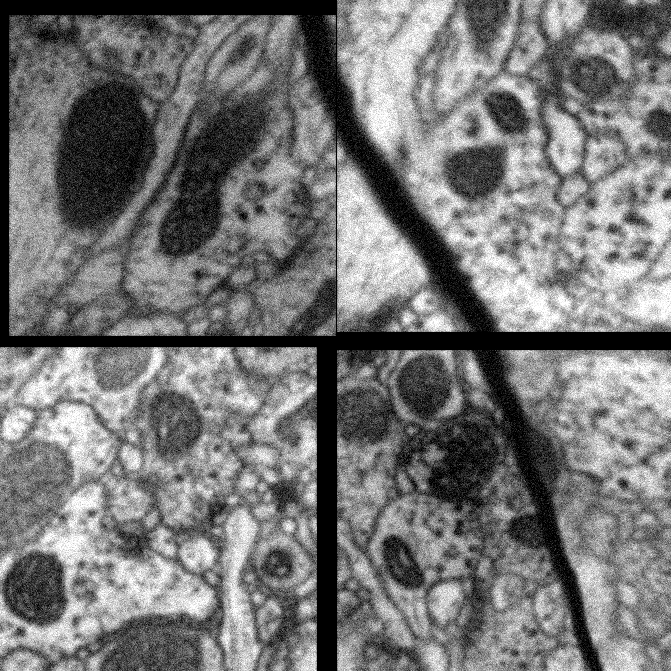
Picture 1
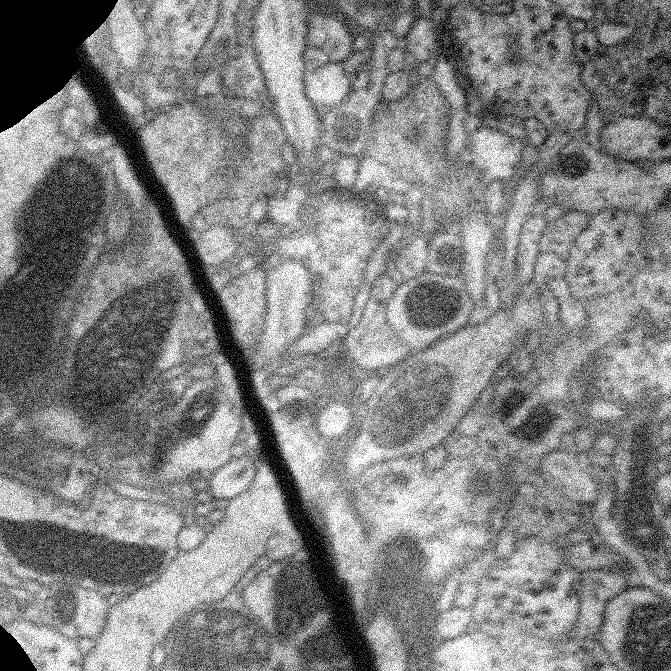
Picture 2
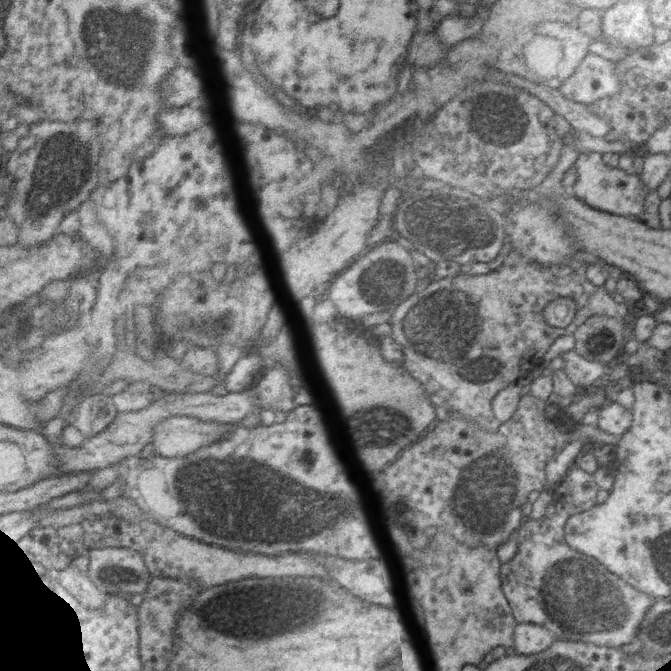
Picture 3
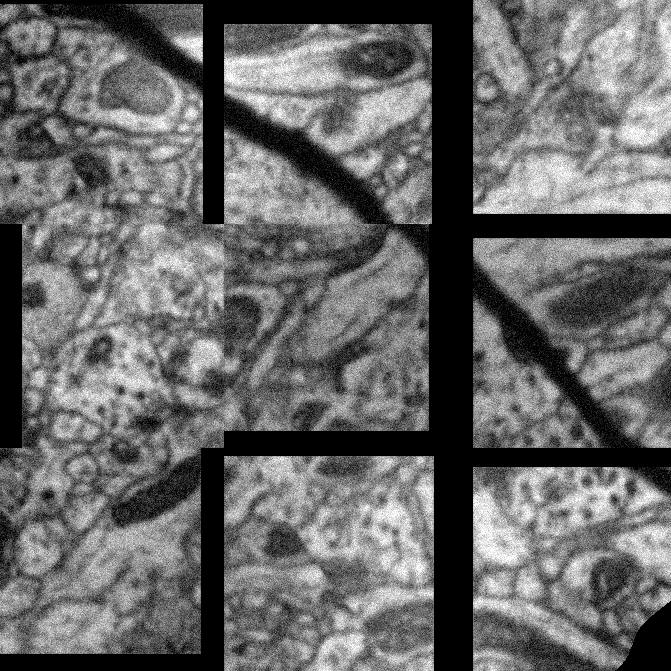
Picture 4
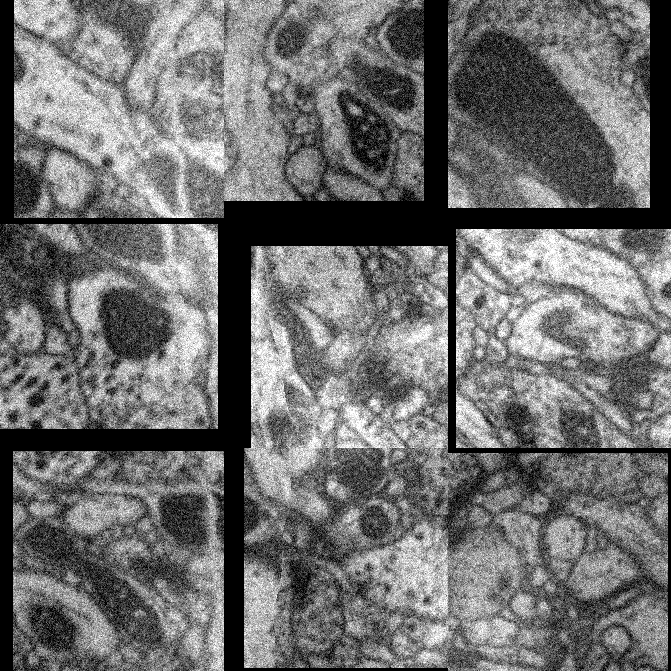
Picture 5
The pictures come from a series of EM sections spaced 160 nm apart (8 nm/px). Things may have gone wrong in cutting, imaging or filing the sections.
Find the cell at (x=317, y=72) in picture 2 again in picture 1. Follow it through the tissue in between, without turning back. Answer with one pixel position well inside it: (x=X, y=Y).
(x=197, y=555)

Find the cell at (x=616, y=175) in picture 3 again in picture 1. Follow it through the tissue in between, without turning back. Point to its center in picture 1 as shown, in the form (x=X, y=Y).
(x=445, y=600)

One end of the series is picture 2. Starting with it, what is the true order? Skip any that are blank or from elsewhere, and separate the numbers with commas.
2, 5, 4, 1, 3

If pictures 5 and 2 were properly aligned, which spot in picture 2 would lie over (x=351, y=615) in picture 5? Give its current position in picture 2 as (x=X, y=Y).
(x=547, y=220)

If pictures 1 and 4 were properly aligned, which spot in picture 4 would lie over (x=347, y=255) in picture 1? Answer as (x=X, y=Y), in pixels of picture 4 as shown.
(x=309, y=222)

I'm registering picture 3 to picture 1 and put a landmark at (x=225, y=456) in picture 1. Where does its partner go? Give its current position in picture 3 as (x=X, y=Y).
(x=512, y=421)

